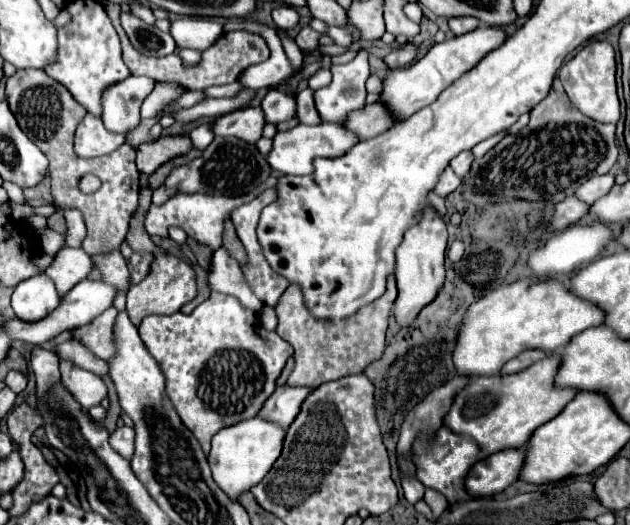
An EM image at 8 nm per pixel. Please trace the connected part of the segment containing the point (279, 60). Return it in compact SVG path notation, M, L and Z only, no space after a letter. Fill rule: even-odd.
M227 22L225 26L225 32L229 30L237 30L237 28L245 28L249 32L257 32L261 34L269 48L271 48L271 58L265 62L265 64L257 64L257 66L249 66L241 72L239 76L239 84L245 86L245 88L269 88L269 86L275 86L279 80L283 80L285 76L289 76L291 72L291 64L283 52L283 48L279 46L279 38L273 36L273 30L259 24L259 22Z

